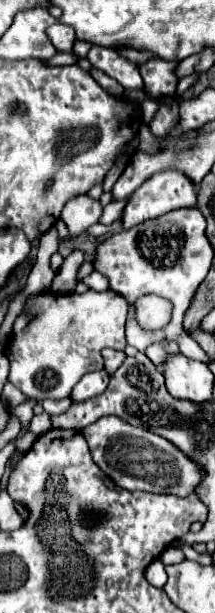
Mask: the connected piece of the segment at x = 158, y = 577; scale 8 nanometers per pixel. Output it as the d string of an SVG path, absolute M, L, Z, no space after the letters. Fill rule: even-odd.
M158 559L152 561L152 565L148 565L148 569L146 569L146 579L148 579L154 587L158 587L158 589L162 589L162 587L166 585L168 575L166 575L164 565L162 565ZM148 571L150 571L150 577L148 577Z

